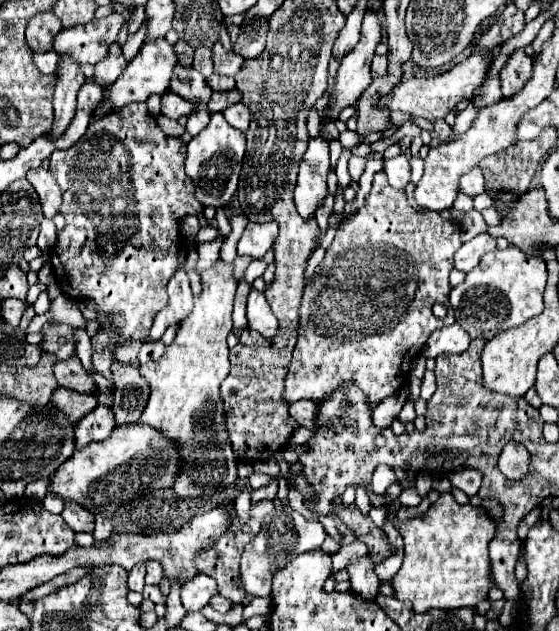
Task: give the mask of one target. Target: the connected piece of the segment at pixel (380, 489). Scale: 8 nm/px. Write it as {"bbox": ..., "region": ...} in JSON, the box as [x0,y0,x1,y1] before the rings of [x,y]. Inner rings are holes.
{"bbox":[372,464,398,494],"region":[[[380,464],[372,475],[372,490],[376,494],[384,494],[387,488],[394,482],[398,481],[394,471],[385,464]]]}

